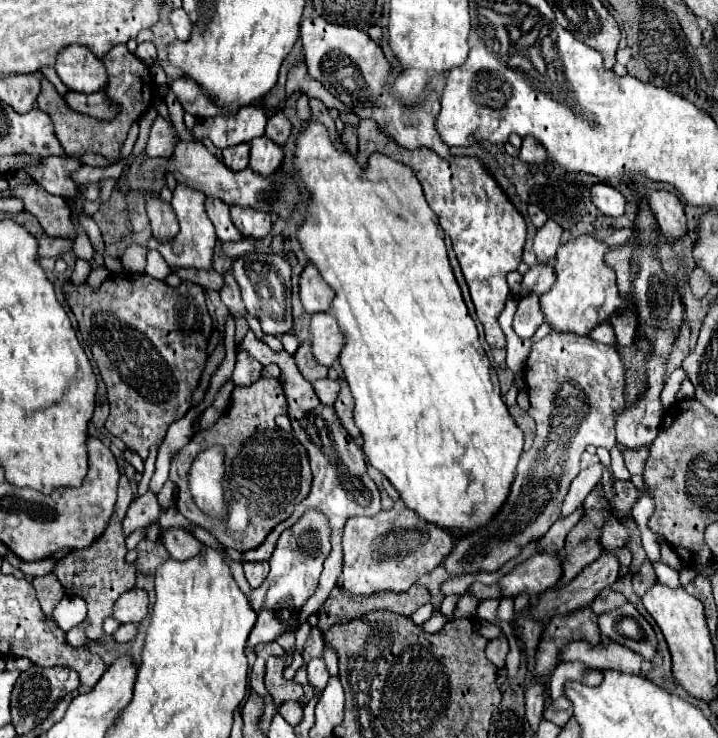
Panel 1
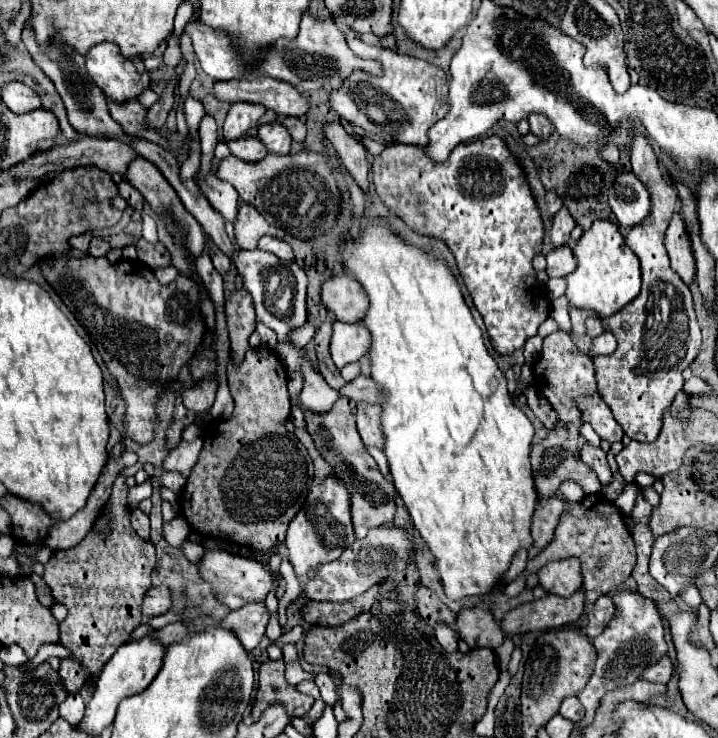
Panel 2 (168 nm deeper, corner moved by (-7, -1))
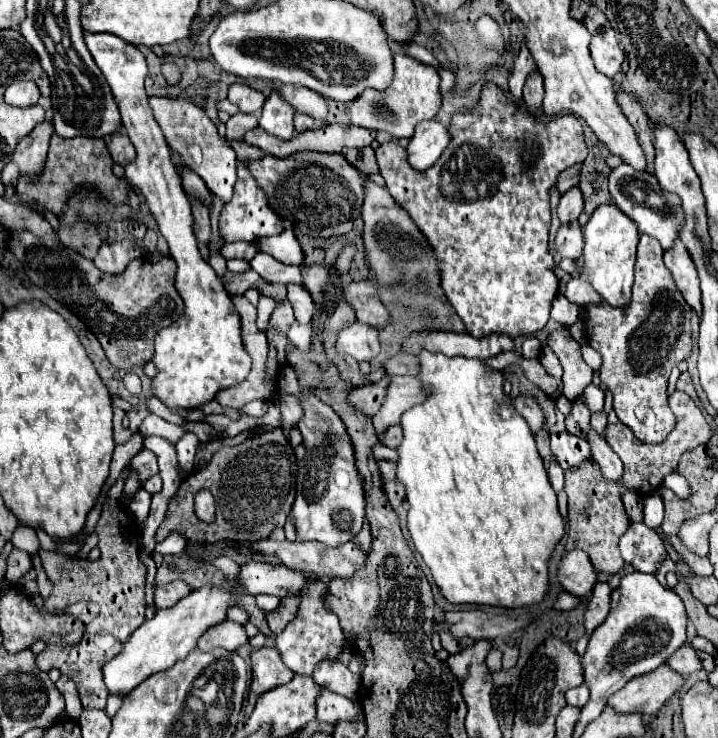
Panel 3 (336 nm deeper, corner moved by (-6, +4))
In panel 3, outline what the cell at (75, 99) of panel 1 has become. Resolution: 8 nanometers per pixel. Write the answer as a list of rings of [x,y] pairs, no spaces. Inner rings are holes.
[[[149,97],[149,105],[171,151],[175,151],[181,157],[181,161],[205,181],[213,195],[227,203],[233,195],[233,187],[237,181],[237,159],[235,151],[227,147],[225,141],[219,137],[215,123],[205,115],[203,109],[185,99]]]

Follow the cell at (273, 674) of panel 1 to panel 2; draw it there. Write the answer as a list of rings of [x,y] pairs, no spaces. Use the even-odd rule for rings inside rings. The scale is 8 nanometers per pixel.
[[[266,660],[260,666],[260,682],[258,682],[258,694],[254,700],[254,718],[260,718],[262,710],[266,710],[270,704],[282,702],[286,710],[292,716],[304,716],[314,700],[306,694],[300,694],[294,686],[290,686],[284,678],[284,660]]]

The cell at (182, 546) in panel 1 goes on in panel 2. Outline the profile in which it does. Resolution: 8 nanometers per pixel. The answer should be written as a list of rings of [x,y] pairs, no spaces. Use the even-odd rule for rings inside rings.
[[[208,550],[200,562],[200,574],[214,590],[216,600],[224,602],[230,610],[238,610],[250,602],[262,602],[272,590],[272,574],[256,560],[228,554],[222,550]]]

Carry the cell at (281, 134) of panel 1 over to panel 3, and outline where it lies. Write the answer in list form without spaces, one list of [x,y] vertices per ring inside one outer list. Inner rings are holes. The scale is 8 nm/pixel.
[[[295,113],[295,131],[297,133],[303,133],[303,131],[309,131],[309,129],[315,129],[315,119],[303,115],[303,113]]]

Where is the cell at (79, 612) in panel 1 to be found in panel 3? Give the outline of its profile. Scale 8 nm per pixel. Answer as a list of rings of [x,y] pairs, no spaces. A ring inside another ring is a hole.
[[[38,553],[32,555],[32,559],[33,559],[33,567],[37,574],[37,583],[39,583],[39,591],[41,591],[41,599],[43,599],[43,601],[47,601],[47,599],[51,597],[51,591],[53,591],[53,585],[51,585],[49,577],[47,577],[43,569]]]

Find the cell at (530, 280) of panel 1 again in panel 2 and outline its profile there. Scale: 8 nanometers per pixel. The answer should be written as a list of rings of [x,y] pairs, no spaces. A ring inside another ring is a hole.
[[[568,244],[560,246],[560,248],[554,248],[548,256],[548,268],[546,268],[546,274],[550,278],[554,276],[568,276],[570,272],[574,272],[576,268],[576,258],[572,254],[572,248]]]

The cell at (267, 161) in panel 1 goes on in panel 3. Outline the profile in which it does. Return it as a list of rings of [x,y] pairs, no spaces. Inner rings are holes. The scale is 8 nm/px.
[[[271,93],[269,99],[263,105],[259,125],[267,133],[271,133],[271,135],[275,135],[279,139],[291,139],[295,135],[293,115],[295,115],[295,109],[289,107],[287,103],[283,103],[283,99],[279,99],[279,95]]]

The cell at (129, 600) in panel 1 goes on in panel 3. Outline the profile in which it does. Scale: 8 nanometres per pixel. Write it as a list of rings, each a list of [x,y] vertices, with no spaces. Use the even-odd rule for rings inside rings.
[[[171,581],[167,585],[157,585],[155,587],[155,607],[167,609],[173,607],[179,599],[191,593],[191,587],[183,581]]]

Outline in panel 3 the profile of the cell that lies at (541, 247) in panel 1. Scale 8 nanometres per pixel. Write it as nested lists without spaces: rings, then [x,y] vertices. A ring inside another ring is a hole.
[[[573,187],[565,195],[561,195],[557,215],[559,215],[559,221],[565,225],[565,223],[575,221],[581,213],[583,213],[583,197],[581,197],[581,191]]]

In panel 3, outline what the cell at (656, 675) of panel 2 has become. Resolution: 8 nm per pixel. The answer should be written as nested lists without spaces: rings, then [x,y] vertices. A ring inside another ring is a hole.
[[[679,647],[671,657],[667,657],[665,663],[681,675],[691,675],[697,669],[701,669],[701,661],[697,659],[697,653],[693,651],[693,647]]]

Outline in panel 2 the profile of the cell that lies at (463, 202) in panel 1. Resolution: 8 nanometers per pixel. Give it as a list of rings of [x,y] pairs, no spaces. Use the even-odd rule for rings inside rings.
[[[486,136],[468,144],[458,144],[444,164],[434,164],[418,146],[390,144],[380,156],[374,158],[372,172],[378,198],[396,216],[400,216],[416,234],[438,238],[450,248],[472,302],[486,324],[494,350],[498,354],[512,354],[522,348],[528,338],[536,336],[538,326],[550,314],[546,286],[542,284],[540,288],[540,280],[536,278],[536,270],[532,266],[532,258],[542,250],[544,222],[532,196],[532,188],[526,182],[526,172],[518,158],[510,152],[506,140],[500,136]]]

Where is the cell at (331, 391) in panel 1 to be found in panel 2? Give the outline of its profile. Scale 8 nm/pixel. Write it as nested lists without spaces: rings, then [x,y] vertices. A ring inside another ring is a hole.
[[[358,376],[356,380],[348,382],[342,390],[342,396],[356,400],[356,402],[368,402],[368,404],[380,404],[380,386],[368,378],[368,376]]]

